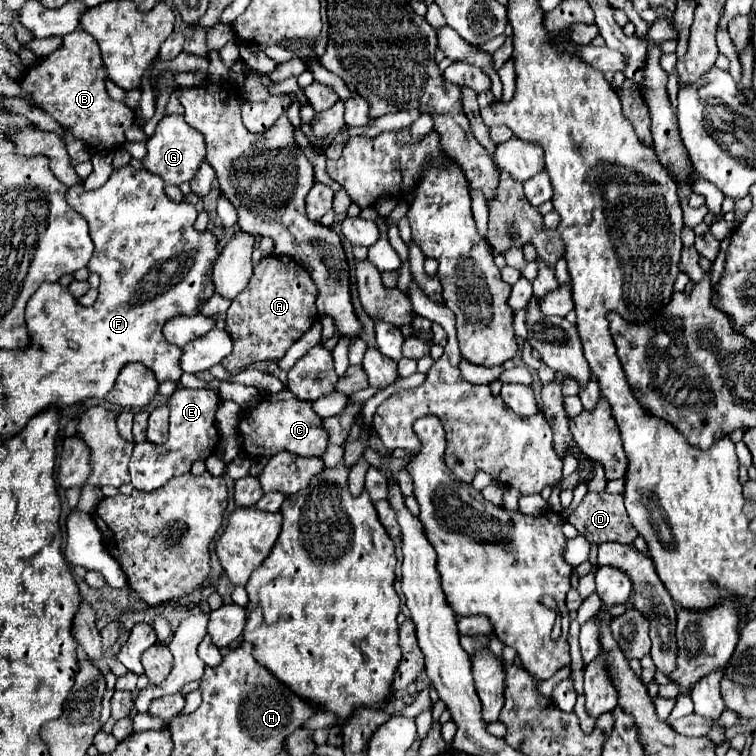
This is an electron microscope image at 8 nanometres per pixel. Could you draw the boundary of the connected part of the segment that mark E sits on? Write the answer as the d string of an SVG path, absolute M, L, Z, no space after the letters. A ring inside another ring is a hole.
M178 387L170 399L170 429L168 429L168 439L164 445L154 445L150 441L136 443L134 453L130 457L130 483L134 489L140 491L152 491L156 487L162 487L168 479L174 475L182 475L190 471L190 465L196 459L206 459L208 455L214 453L218 445L218 429L216 429L216 409L218 409L220 397L216 391L208 387L200 389L186 389Z

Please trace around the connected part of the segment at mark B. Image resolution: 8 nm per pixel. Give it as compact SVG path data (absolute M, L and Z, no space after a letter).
M74 31L64 35L64 43L54 53L26 69L24 79L20 79L20 87L36 107L56 119L74 135L74 139L84 141L96 153L106 153L116 151L126 143L124 133L132 127L135 112L124 103L110 99L104 89L104 79L106 71L96 41L86 31Z

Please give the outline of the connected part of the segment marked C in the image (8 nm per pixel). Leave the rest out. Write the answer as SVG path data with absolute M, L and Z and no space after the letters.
M282 389L280 393L266 393L260 399L260 407L252 415L242 415L238 423L238 433L244 443L244 453L252 457L272 457L280 451L290 451L302 457L320 457L328 447L328 431L322 427L322 419L312 409L312 401L300 401L292 391Z

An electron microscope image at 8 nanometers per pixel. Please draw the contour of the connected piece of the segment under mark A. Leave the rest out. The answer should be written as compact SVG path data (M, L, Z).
M270 255L264 257L248 287L232 299L232 305L226 311L226 331L234 341L234 349L228 357L222 359L226 371L240 371L254 361L272 361L282 359L292 343L304 335L312 323L318 319L316 315L316 285L308 271L300 267L288 255Z

